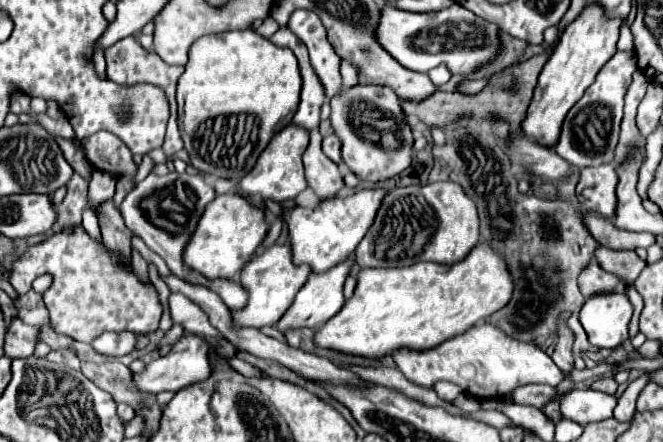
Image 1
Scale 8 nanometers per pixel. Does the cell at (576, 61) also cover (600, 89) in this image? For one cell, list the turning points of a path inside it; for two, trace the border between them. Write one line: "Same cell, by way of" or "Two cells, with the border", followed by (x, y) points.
Two cells, with the border (554, 150), (562, 134), (562, 125), (566, 120), (568, 111), (582, 98), (584, 91), (594, 83), (602, 67), (617, 51)

